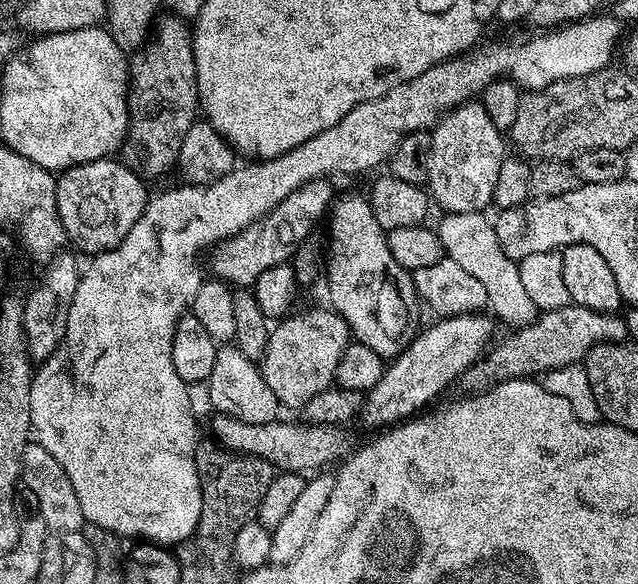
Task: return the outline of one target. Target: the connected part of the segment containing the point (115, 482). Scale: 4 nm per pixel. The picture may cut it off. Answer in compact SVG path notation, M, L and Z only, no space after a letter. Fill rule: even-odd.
M591 16L586 20L554 29L552 32L535 36L539 38L523 42L517 46L487 46L481 50L476 49L475 51L464 53L462 56L449 58L446 62L438 62L433 68L421 72L421 76L417 76L405 84L397 84L397 88L385 92L385 96L377 96L373 100L357 104L349 113L341 116L341 120L337 120L337 124L333 128L325 128L317 136L305 140L305 144L301 144L281 156L255 160L250 164L236 165L234 170L231 170L228 174L221 176L216 182L211 182L207 186L179 184L176 190L167 190L164 194L157 195L156 198L154 195L148 201L147 207L143 210L143 215L137 220L137 224L133 224L133 228L129 228L125 240L121 240L121 244L117 244L112 250L105 250L101 254L94 255L88 261L91 263L85 266L85 269L80 273L77 292L73 292L73 304L69 304L69 316L67 317L65 334L61 340L61 344L34 371L31 380L29 416L31 417L31 429L34 441L43 446L45 452L49 452L49 456L53 456L53 460L57 460L57 464L61 464L61 468L65 468L65 476L69 476L69 484L73 484L73 492L77 492L77 500L81 502L81 512L84 519L92 522L95 526L105 528L112 535L136 534L136 539L146 540L148 543L154 544L170 544L169 542L178 544L184 542L195 531L197 524L201 520L203 493L201 492L199 473L197 472L197 464L195 463L195 455L197 453L197 445L195 446L195 418L191 415L191 394L187 391L190 390L188 383L183 382L181 376L177 376L177 368L173 368L173 332L180 318L188 313L193 296L197 296L197 288L201 288L201 284L205 280L205 270L203 274L202 268L199 267L199 253L203 249L206 251L208 248L214 247L220 240L239 234L244 228L251 225L252 222L258 222L274 206L281 204L281 200L285 200L285 196L289 196L289 192L297 192L297 188L309 184L314 178L327 178L335 173L363 174L366 170L371 170L374 166L381 165L382 162L384 165L397 148L397 144L401 144L401 140L405 135L434 127L440 116L446 114L448 110L454 110L456 106L464 105L468 99L478 95L490 82L498 82L501 78L510 78L516 86L530 92L532 90L544 90L549 84L553 84L562 78L576 78L577 76L585 76L586 74L595 74L598 70L608 69L612 65L611 57L614 54L616 57L617 47L621 42L621 34L619 38L621 22L614 16L607 16L607 18L599 17Z

